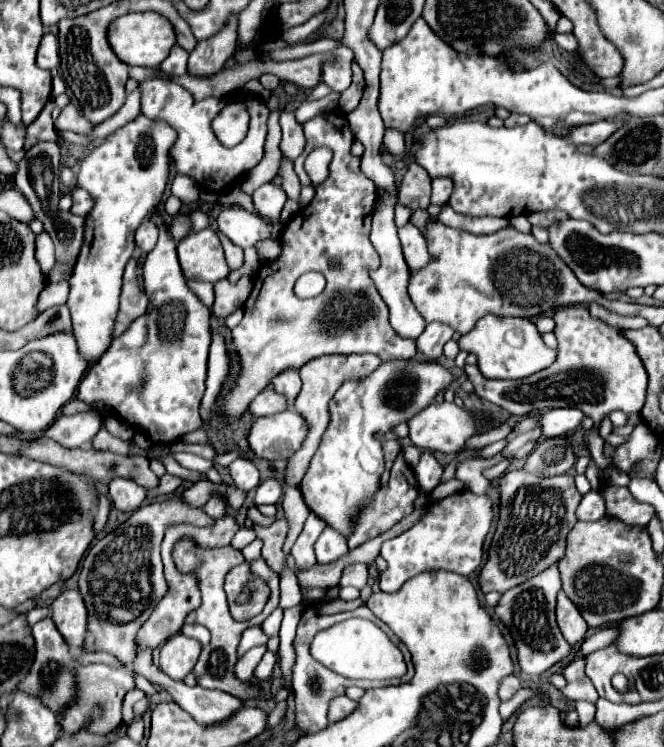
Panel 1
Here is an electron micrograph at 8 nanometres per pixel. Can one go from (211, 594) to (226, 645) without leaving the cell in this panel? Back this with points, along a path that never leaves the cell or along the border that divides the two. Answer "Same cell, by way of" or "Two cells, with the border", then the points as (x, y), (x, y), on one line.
Same cell, by way of (220, 606), (217, 619)

